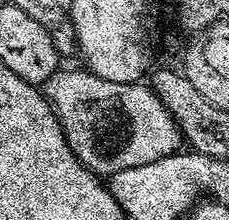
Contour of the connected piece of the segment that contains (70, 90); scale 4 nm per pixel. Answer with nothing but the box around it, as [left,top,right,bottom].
[42,69,181,177]

